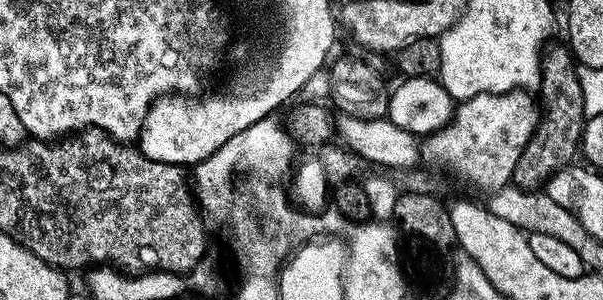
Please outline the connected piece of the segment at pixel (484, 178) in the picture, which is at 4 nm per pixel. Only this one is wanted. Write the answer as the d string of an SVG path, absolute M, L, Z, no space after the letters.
M517 89L506 94L480 94L471 99L459 101L447 126L442 126L435 134L425 135L420 146L420 158L430 166L439 166L450 174L455 174L462 182L475 186L478 190L493 192L507 185L514 177L516 160L520 160L520 152L532 140L534 130L540 121L540 106L533 93L525 89Z

